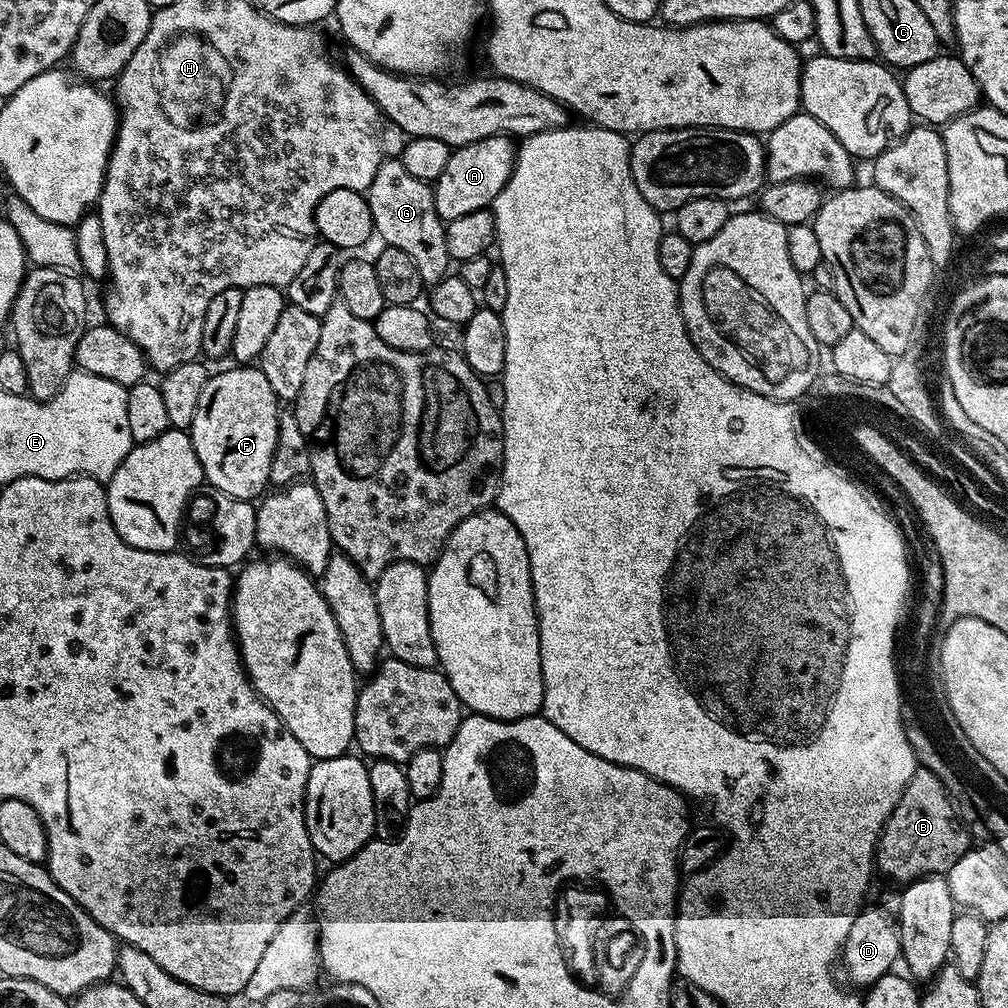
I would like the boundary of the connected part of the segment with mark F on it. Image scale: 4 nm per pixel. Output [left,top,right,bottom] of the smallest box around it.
[190,366,282,501]

